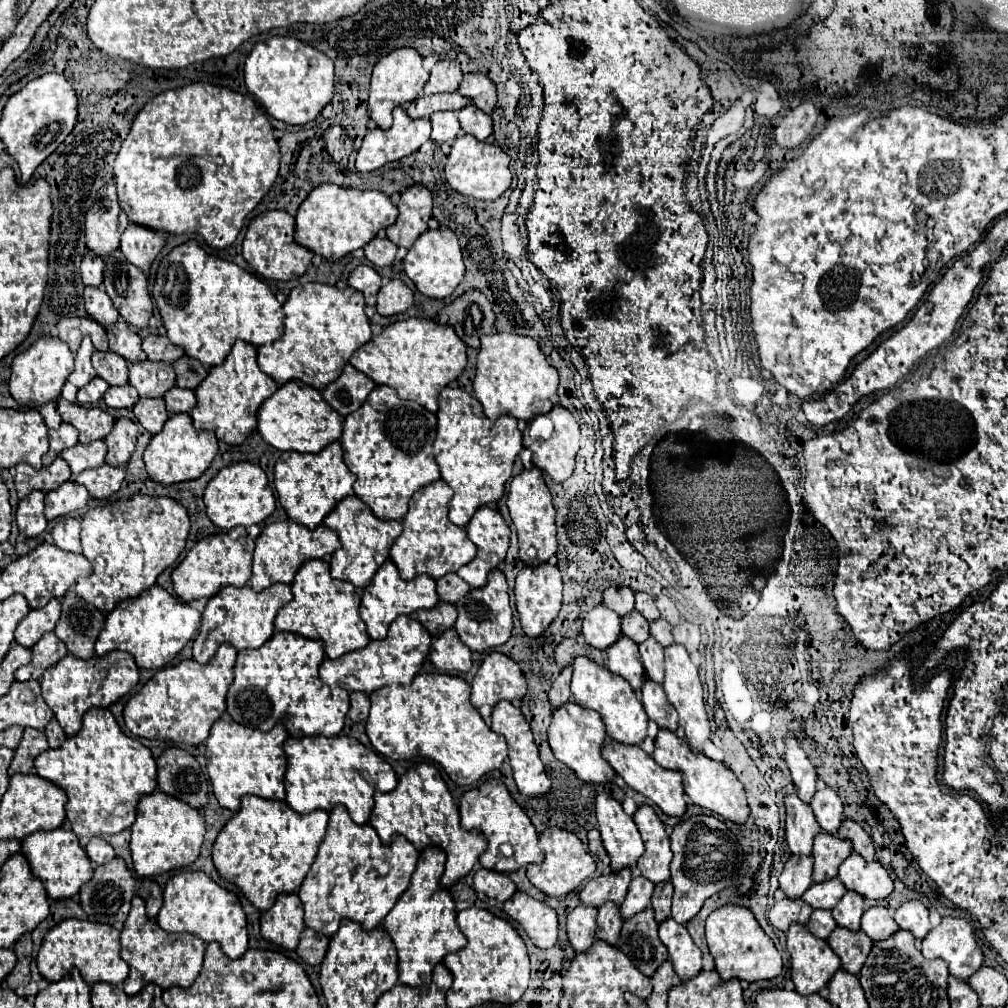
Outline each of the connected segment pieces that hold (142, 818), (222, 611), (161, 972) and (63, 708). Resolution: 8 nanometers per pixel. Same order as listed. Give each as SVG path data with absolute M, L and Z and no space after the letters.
M159 790L145 794L137 804L135 822L131 826L131 856L135 872L139 876L157 876L167 870L193 864L199 856L203 834L205 822L199 810Z
M275 584L263 592L255 592L251 586L221 588L215 596L209 598L203 610L203 622L193 642L193 660L197 660L199 664L209 662L209 658L223 642L229 642L235 650L263 646L273 634L273 620L277 610L283 608L291 598L293 594L287 584Z
M133 898L131 912L121 930L121 958L129 964L129 976L123 982L123 990L127 994L137 994L147 982L155 982L163 988L171 986L191 986L197 978L203 964L205 942L195 934L183 934L179 938L169 938L165 930L161 930L153 920L145 914L145 902L141 898Z
M119 650L109 652L105 656L93 656L87 660L67 654L55 666L47 668L47 672L43 672L41 694L49 704L49 708L55 712L55 718L63 726L65 734L73 736L75 730L81 728L81 718L89 708L111 706L121 696L125 696L137 682L139 682L139 668L131 658L131 654L127 652Z

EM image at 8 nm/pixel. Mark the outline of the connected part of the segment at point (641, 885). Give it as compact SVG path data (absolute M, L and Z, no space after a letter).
M643 876L633 878L631 886L629 886L629 892L627 892L627 898L621 904L623 918L631 918L637 912L641 912L643 908L647 908L649 900L651 900L651 894L653 894L653 882L651 880L647 880Z

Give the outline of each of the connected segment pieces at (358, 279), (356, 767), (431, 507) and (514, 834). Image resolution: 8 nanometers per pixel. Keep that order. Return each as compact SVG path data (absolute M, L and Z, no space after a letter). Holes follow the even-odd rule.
M359 264L349 274L349 286L353 286L355 290L361 290L365 294L365 302L371 306L375 304L375 296L381 288L381 276L375 272L375 268L367 264Z
M305 736L287 738L283 744L287 754L285 774L285 802L299 814L309 814L317 808L331 812L335 804L343 804L353 822L365 824L373 808L373 796L377 792L391 792L397 786L393 768L373 750L349 736Z
M435 480L423 490L417 490L409 502L409 512L403 518L403 532L393 542L389 558L399 568L401 578L411 580L417 574L429 574L431 578L441 578L449 572L457 572L463 564L471 562L475 558L475 544L469 540L463 528L455 526L449 520L449 498L453 496L453 490L447 482Z
M491 778L483 782L479 788L471 788L463 792L459 798L459 814L461 814L461 826L465 830L479 828L487 838L487 850L479 858L479 864L483 868L495 870L495 872L513 872L525 864L539 864L543 860L543 850L539 848L535 826L531 824L523 808L511 798L507 786L501 780ZM501 844L511 844L513 848L511 858L505 858L501 854L499 850Z

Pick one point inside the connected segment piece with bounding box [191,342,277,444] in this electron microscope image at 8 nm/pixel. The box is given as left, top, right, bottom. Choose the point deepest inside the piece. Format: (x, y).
(227, 400)

